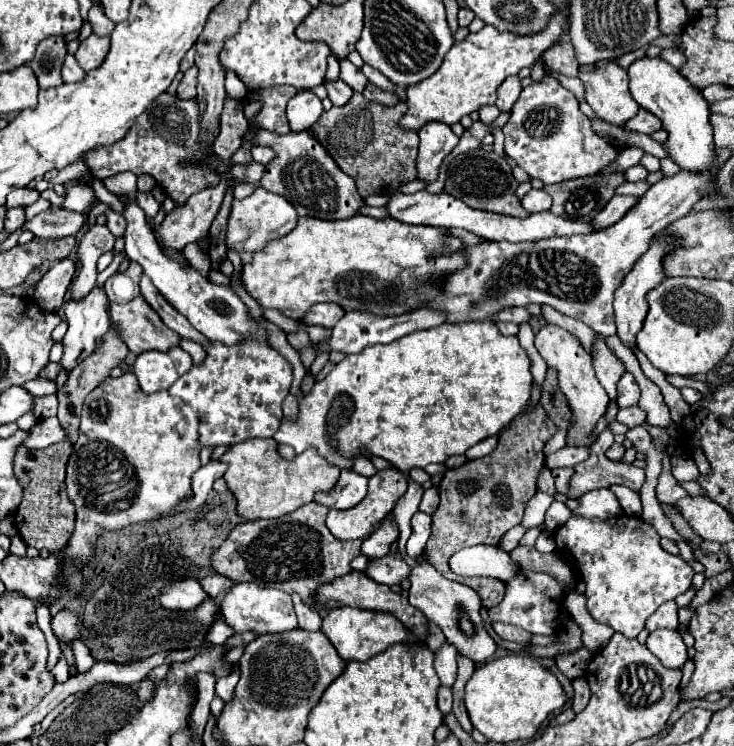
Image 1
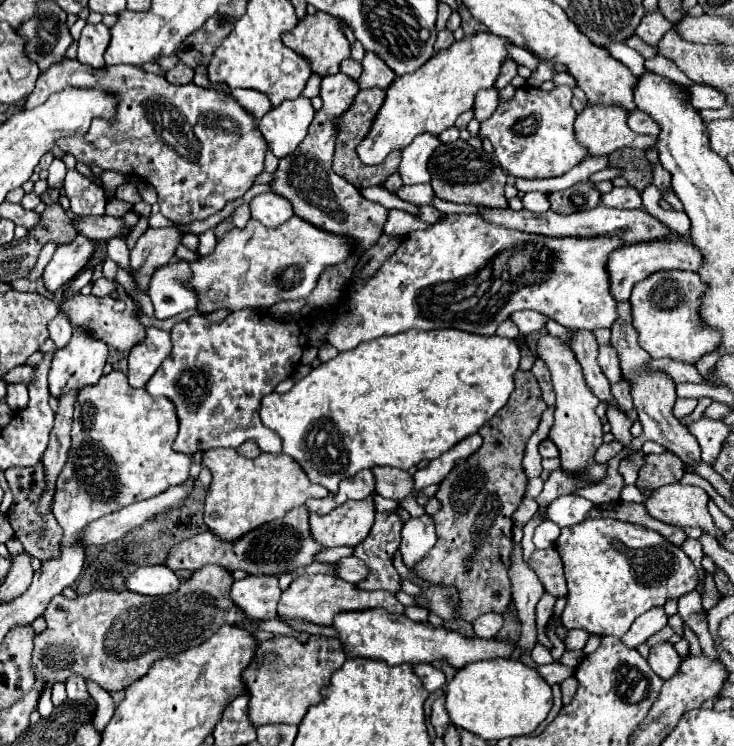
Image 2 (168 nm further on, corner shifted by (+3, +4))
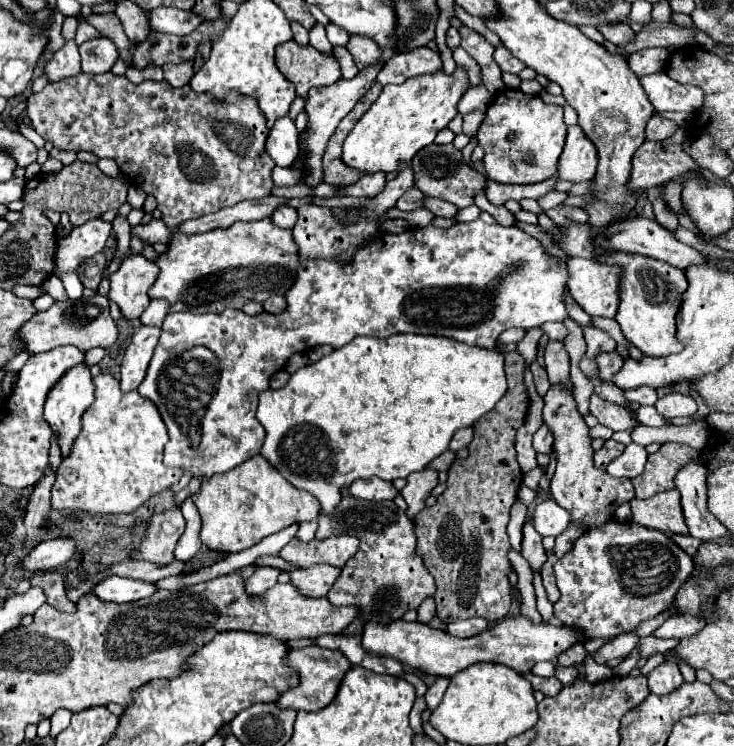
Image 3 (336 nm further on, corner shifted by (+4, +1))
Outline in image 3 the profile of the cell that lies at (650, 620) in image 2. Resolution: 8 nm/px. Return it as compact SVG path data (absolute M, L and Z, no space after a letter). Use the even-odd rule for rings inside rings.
M627 633L627 635L617 635L617 639L607 641L603 647L599 647L595 653L591 653L593 661L599 665L607 665L607 661L629 655L635 645L637 645L637 635L635 633Z

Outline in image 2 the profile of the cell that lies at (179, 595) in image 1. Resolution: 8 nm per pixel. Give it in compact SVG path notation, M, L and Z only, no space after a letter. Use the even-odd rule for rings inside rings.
M154 564L148 568L138 568L132 576L128 576L126 586L130 592L144 596L166 596L180 588L180 580L172 568L164 564Z

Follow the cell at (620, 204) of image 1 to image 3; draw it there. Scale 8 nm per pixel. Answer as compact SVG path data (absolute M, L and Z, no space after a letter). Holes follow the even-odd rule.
M645 141L633 155L629 187L633 191L657 187L679 173L695 167L695 161L683 151L683 145L663 145L663 141Z

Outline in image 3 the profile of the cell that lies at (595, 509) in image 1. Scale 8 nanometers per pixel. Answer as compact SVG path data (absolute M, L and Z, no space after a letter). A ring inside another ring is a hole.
M553 499L539 503L533 511L533 527L543 537L557 537L567 529L567 523L567 511L561 511Z

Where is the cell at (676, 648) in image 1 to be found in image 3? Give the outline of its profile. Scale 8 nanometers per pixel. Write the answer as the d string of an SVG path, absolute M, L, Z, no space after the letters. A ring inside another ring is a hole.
M667 661L649 673L647 685L649 685L649 691L655 695L669 695L683 685L683 675L681 675L677 663Z

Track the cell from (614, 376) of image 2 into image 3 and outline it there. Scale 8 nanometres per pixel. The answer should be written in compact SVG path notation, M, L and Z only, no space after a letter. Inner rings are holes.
M593 323L587 327L581 327L581 329L583 329L585 343L587 343L587 355L597 357L601 351L613 351L615 349L617 343L603 329L595 327Z

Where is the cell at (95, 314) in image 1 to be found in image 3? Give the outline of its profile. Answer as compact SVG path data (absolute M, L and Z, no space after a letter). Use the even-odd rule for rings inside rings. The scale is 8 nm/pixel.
M83 363L79 367L75 367L75 371L67 371L67 375L53 387L51 395L47 397L43 419L51 427L53 435L57 435L57 443L59 443L63 459L67 455L71 455L71 447L73 447L73 443L75 443L75 439L77 439L77 435L81 431L81 415L85 413L85 409L89 407L91 401L93 401L91 373L89 373L89 367L83 365Z

